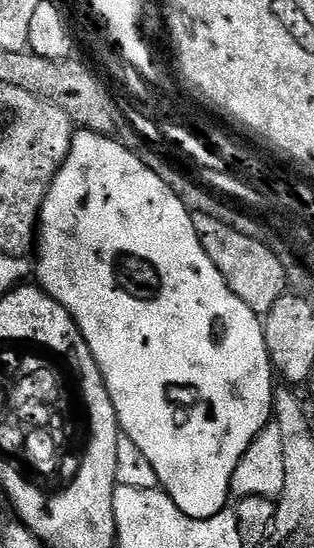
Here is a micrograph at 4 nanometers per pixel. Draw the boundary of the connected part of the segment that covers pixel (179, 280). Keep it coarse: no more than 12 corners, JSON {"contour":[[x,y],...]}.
{"contour":[[78,130],[36,225],[121,435],[197,520],[271,423],[190,209]]}

